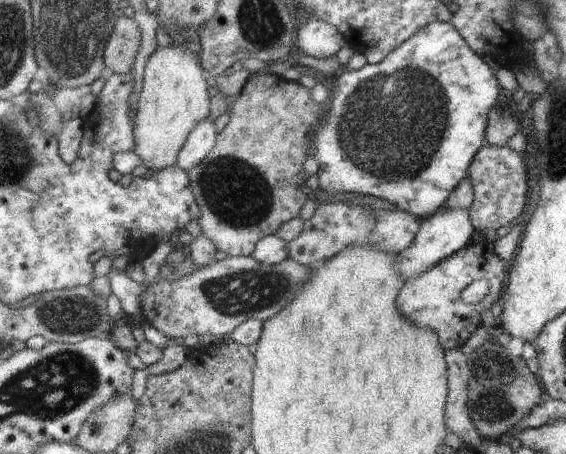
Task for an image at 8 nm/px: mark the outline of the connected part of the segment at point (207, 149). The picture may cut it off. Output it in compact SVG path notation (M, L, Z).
M205 120L195 128L195 132L191 134L187 146L183 149L182 155L179 157L178 166L184 171L193 170L200 162L203 162L213 149L217 146L220 133L213 120Z

